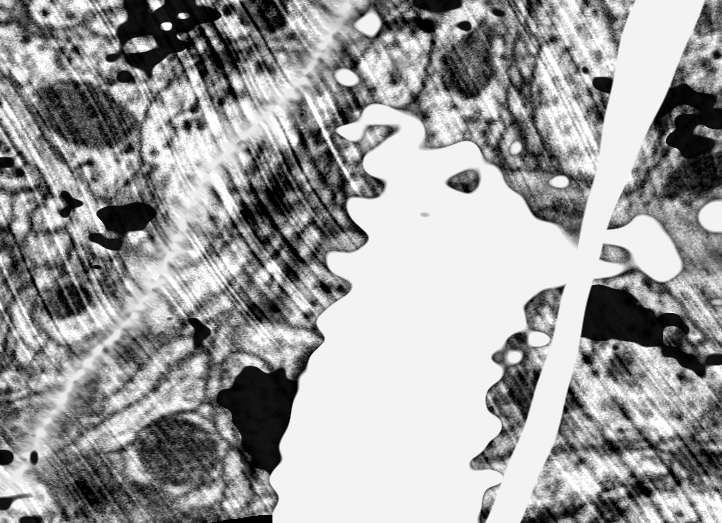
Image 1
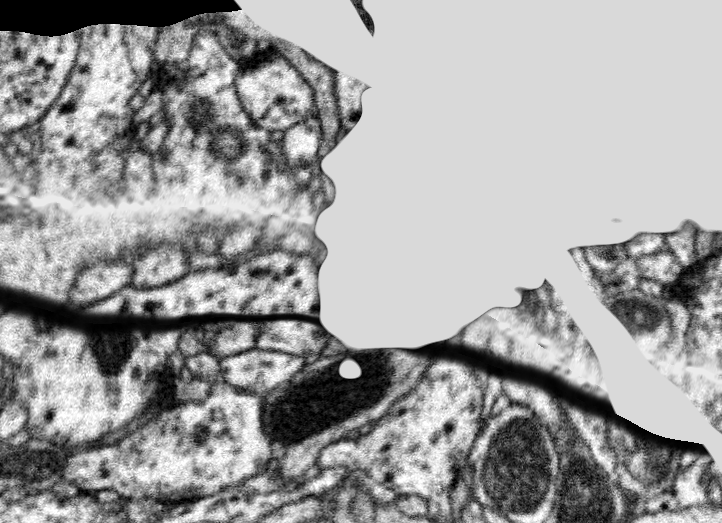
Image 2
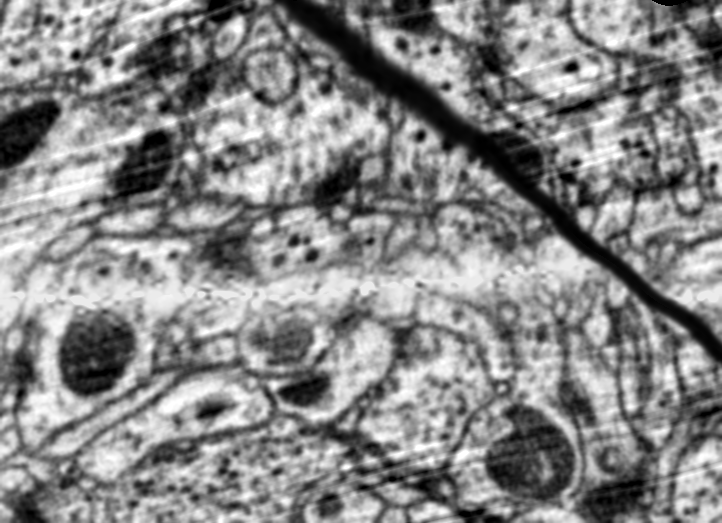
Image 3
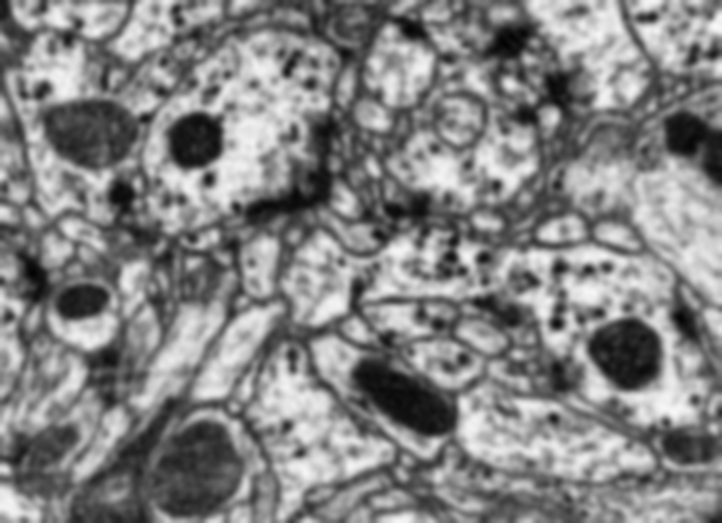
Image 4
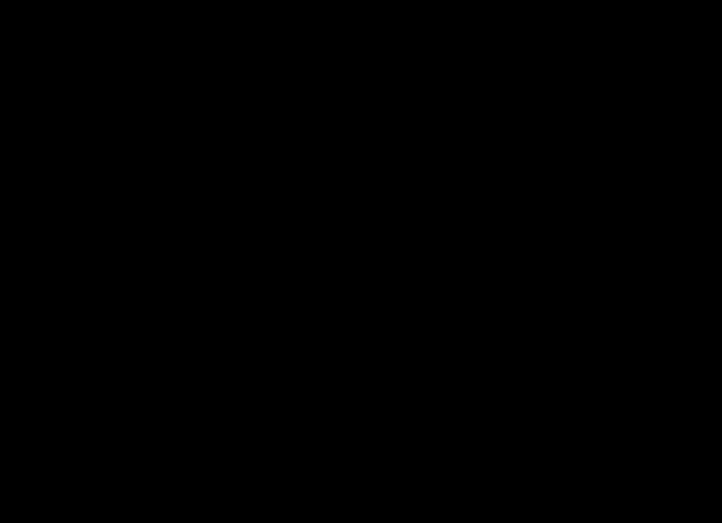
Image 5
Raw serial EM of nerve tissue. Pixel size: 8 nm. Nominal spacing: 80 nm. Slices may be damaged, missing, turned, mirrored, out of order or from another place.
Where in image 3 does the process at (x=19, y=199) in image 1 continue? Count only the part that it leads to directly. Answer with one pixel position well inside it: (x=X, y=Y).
(x=593, y=142)

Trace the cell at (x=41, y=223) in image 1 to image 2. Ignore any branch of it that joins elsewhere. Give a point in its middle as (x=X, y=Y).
(x=648, y=240)

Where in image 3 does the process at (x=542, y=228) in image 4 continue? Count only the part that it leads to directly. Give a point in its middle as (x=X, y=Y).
(x=138, y=221)

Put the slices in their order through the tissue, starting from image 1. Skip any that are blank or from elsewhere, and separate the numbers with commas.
1, 2, 4, 3

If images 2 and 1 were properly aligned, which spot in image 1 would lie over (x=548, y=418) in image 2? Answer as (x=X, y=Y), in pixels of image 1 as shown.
(x=142, y=415)

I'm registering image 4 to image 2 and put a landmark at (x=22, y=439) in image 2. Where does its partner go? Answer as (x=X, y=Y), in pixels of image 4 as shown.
(x=706, y=428)

